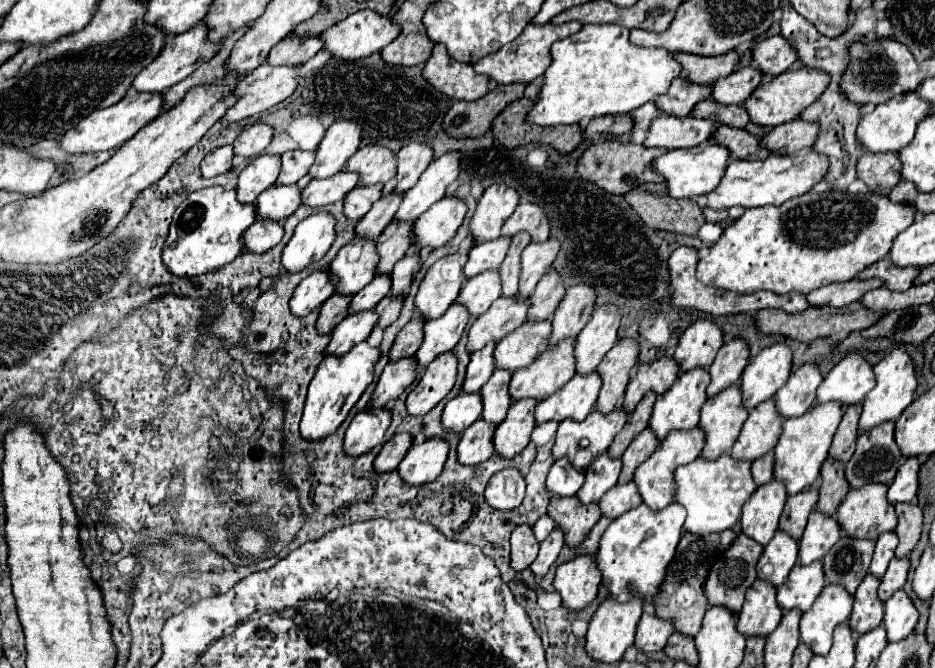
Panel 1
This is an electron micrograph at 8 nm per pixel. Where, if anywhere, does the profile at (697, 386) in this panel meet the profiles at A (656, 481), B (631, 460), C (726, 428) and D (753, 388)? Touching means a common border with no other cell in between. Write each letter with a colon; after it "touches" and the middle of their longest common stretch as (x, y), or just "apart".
A: touches (679, 430)
B: touches (653, 433)
C: touches (700, 410)
D: apart

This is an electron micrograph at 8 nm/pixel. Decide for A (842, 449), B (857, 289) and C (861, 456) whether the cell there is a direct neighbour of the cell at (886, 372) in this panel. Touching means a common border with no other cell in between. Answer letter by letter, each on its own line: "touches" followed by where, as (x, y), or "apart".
A: touches (859, 418)
B: apart
C: touches (878, 424)

